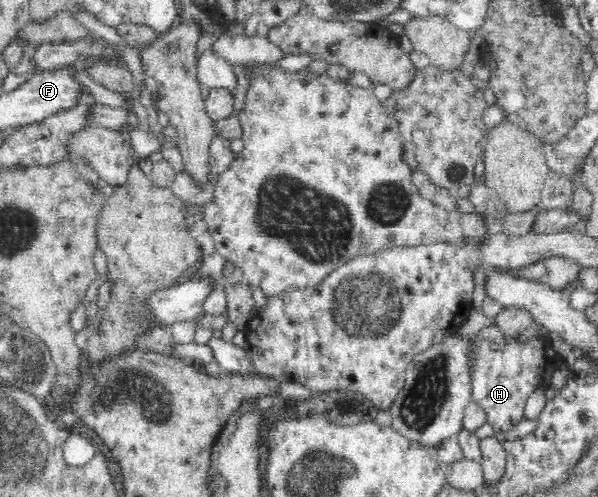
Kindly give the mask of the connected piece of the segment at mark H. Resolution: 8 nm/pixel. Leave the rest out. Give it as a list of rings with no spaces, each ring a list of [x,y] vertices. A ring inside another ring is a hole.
[[[481,333],[472,337],[466,359],[470,377],[470,401],[475,402],[485,412],[486,426],[496,431],[509,431],[521,420],[525,419],[525,403],[531,393],[540,387],[550,385],[553,372],[566,366],[561,354],[551,344],[552,335],[513,336],[505,343],[495,343],[482,336]]]

